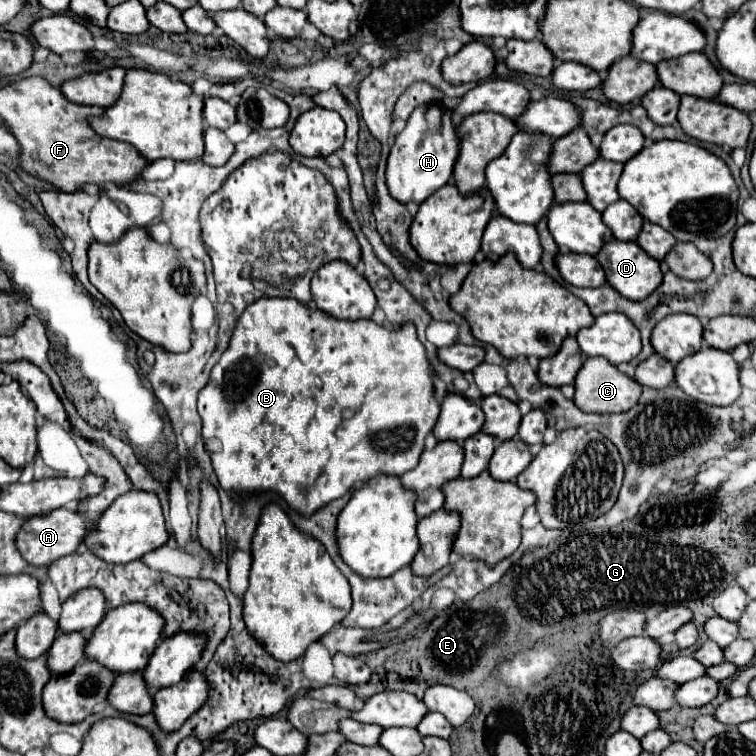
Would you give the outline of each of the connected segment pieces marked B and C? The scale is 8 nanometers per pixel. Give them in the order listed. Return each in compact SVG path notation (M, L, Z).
M262 297L246 307L246 311L238 317L238 327L234 327L234 335L230 337L230 351L226 351L226 355L222 355L222 359L212 367L210 381L198 395L198 413L202 417L204 447L210 455L220 487L230 495L230 499L246 501L246 497L254 493L276 491L290 509L298 511L300 515L314 515L314 511L346 495L356 485L356 479L372 479L376 475L404 475L406 471L414 469L424 449L424 439L438 419L440 405L434 401L432 369L426 361L424 345L416 337L414 325L406 323L390 331L370 319L338 321L322 311L316 311L314 307L298 303L296 299Z
M588 357L584 361L584 365L580 367L580 371L576 375L574 387L576 387L576 393L574 393L576 407L580 407L580 411L586 411L586 413L602 413L602 415L628 411L630 407L636 405L636 401L640 399L640 393L642 393L642 387L638 383L634 383L634 379L620 373L614 365L610 365L602 357Z

